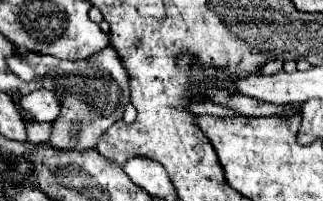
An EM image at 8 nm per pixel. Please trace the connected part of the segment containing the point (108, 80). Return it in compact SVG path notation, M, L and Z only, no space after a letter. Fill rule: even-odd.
M108 45L106 51L100 51L98 55L86 59L84 67L74 67L70 61L60 61L50 55L42 53L22 53L26 63L32 69L34 81L38 79L44 89L50 89L60 99L60 115L52 121L52 133L48 145L54 149L68 149L68 151L88 151L96 149L98 139L106 133L106 129L122 119L126 105L130 103L130 83L126 69L122 67L122 61L118 59L116 51ZM60 69L64 73L76 71L76 75L84 75L82 79L60 79Z

